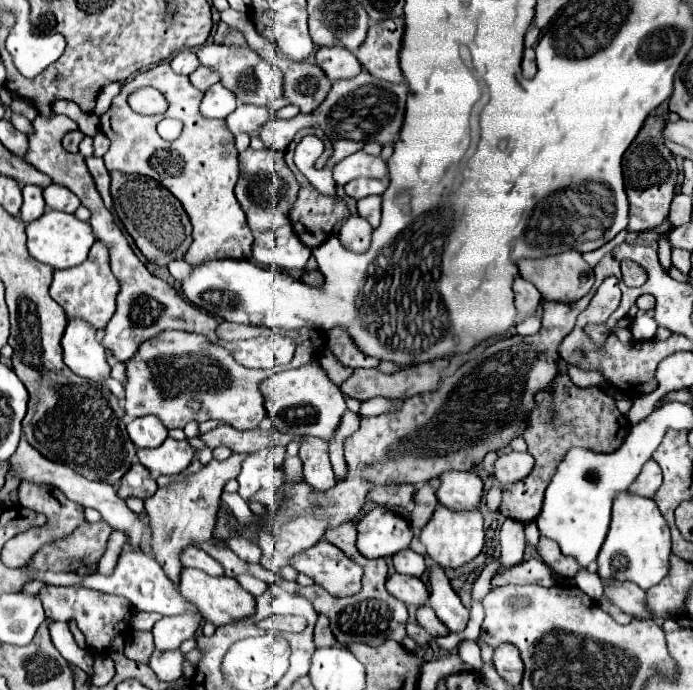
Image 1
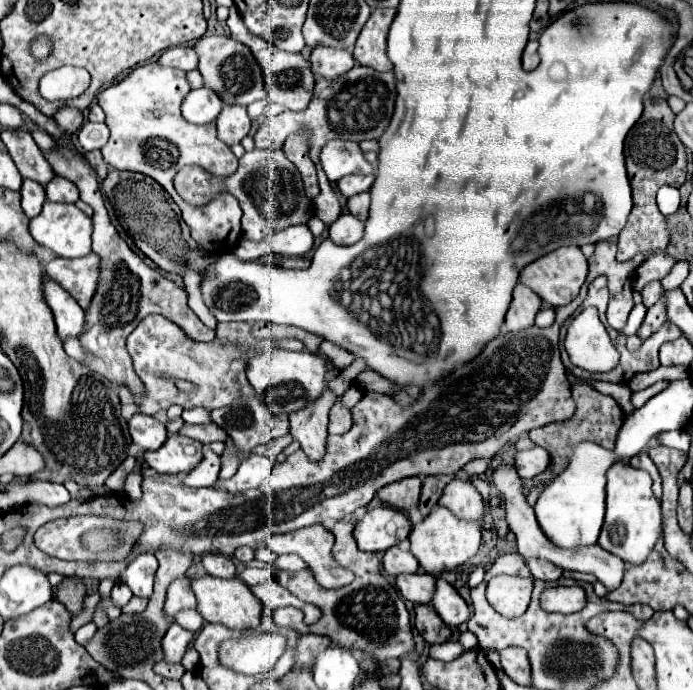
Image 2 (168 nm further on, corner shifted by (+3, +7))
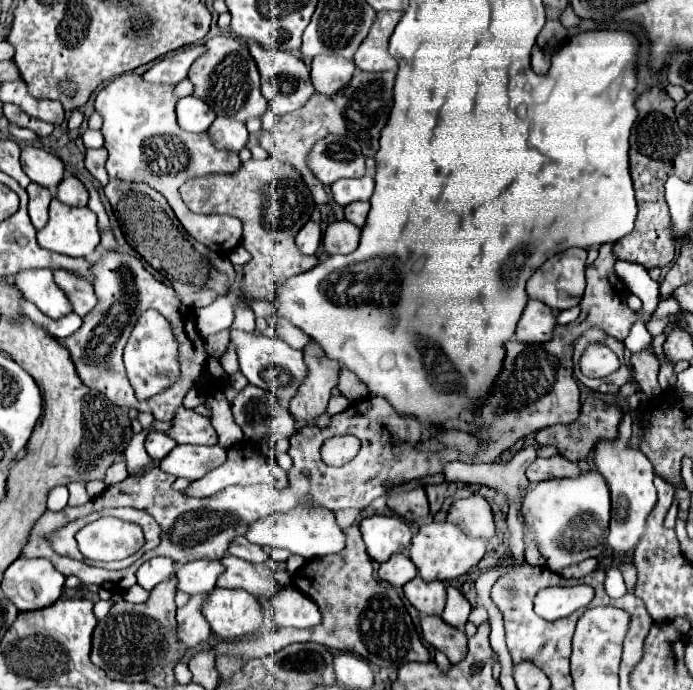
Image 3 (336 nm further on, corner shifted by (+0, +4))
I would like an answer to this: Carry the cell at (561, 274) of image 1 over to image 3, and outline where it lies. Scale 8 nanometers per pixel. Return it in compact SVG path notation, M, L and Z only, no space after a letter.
M568 248L550 260L546 260L536 274L532 274L532 280L528 280L528 296L534 300L540 300L548 304L552 310L568 310L576 304L580 304L584 294L584 268L586 268L586 250L584 248Z

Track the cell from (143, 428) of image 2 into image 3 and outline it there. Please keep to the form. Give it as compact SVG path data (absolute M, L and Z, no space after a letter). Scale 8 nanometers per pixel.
M150 432L146 438L146 450L154 462L160 462L164 456L168 456L178 444L166 436L166 432Z

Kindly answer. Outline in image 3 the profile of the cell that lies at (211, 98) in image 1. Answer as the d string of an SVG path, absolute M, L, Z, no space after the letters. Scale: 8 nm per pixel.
M186 96L176 102L176 118L178 118L180 128L184 128L186 132L198 134L210 128L216 114L208 108L208 104L204 104L204 100Z

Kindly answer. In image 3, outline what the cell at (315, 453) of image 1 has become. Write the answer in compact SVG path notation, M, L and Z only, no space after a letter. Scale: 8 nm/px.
M310 342L304 352L304 362L308 368L308 376L296 396L290 400L290 412L296 420L314 422L316 416L326 412L330 392L338 386L338 370L340 364L324 356L322 348L316 342Z

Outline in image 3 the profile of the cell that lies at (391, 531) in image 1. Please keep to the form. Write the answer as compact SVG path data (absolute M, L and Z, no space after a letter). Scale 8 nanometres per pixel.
M370 516L360 522L362 540L368 554L376 562L386 562L398 550L404 550L410 540L410 530L406 534L406 522L398 516Z

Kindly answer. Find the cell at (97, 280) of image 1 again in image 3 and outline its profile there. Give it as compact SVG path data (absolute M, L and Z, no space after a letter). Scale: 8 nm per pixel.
M54 270L54 280L58 288L68 296L72 310L78 316L86 316L96 306L96 294L88 280L82 280L80 276L74 276L66 270Z

